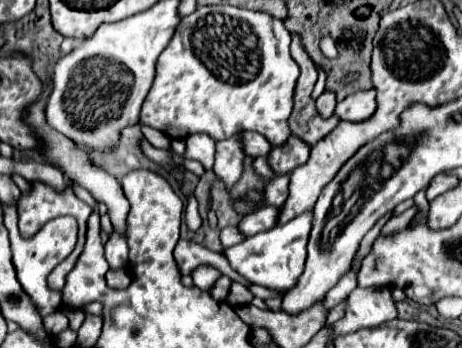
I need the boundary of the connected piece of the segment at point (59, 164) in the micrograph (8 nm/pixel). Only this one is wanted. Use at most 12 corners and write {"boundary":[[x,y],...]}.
{"boundary":[[52,86],[30,106],[52,164],[108,206],[124,234],[130,204],[120,182],[96,168],[86,152],[52,130],[44,106]]}

